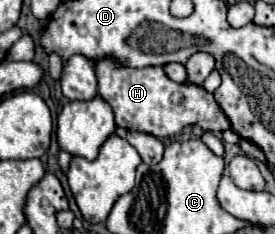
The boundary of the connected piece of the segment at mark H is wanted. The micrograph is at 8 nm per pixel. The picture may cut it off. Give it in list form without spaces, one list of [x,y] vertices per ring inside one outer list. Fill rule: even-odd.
[[[103,56],[93,62],[93,68],[99,80],[99,94],[113,108],[117,126],[147,132],[157,138],[175,136],[191,124],[209,132],[223,132],[229,128],[229,122],[225,120],[225,114],[221,112],[213,94],[209,94],[203,86],[173,82],[165,74],[163,66],[135,70],[121,64],[115,56]],[[177,94],[181,94],[183,98],[179,100]]]

